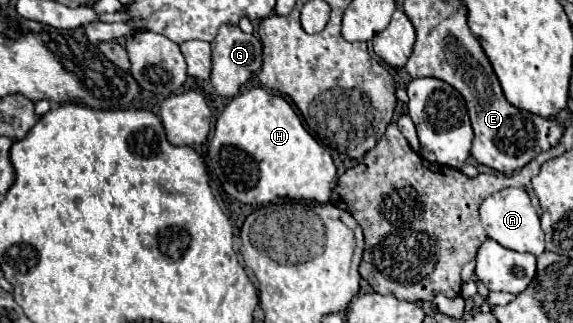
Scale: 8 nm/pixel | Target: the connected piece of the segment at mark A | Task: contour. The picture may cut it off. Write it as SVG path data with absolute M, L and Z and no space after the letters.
M505 188L497 194L491 194L489 198L483 200L483 204L479 208L479 216L481 216L481 224L487 232L487 236L493 238L495 242L499 242L501 246L505 246L509 250L517 250L517 252L531 252L535 256L539 256L545 250L541 222L539 222L535 208L531 206L531 200L525 190Z

